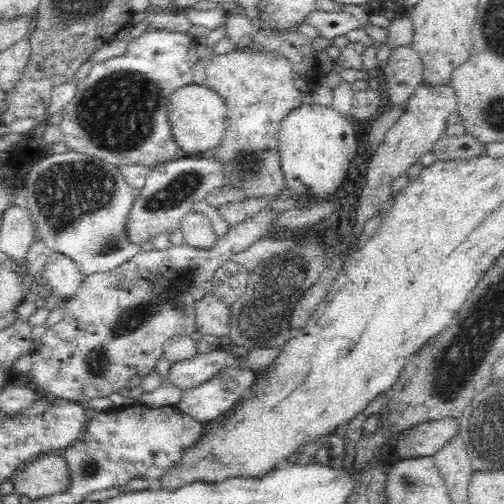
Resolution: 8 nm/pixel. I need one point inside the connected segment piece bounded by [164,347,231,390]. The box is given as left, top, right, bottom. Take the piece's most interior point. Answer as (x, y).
(190, 373)

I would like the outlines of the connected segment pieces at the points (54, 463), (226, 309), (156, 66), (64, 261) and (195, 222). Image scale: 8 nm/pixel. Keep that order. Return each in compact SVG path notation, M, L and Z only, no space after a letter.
M61 453L34 458L11 478L13 492L36 500L67 489L69 470Z
M206 293L196 302L195 330L200 334L212 334L217 337L229 334L231 308L224 301Z
M151 30L142 33L127 44L122 56L111 57L106 61L93 63L90 73L74 81L77 84L75 98L64 106L64 118L59 125L63 133L63 143L68 151L98 158L114 166L139 164L152 169L162 162L185 158L172 135L168 121L168 96L176 90L194 83L193 68L198 57L196 48L199 40L185 32Z
M52 252L42 272L41 281L54 291L57 298L71 299L80 288L84 277L68 255Z
M192 210L182 218L180 227L183 243L194 248L208 250L216 246L217 238L211 221L204 215Z

